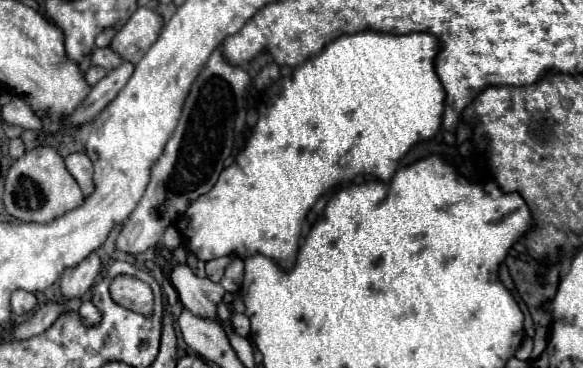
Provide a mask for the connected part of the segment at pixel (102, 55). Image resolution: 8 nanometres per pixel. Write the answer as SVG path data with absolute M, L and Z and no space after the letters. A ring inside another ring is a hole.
M105 47L105 49L95 49L95 51L91 53L91 65L95 65L95 67L115 69L115 67L119 67L121 63L123 63L123 59L121 59L117 53L113 53L109 47Z

